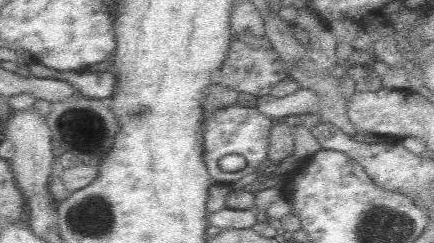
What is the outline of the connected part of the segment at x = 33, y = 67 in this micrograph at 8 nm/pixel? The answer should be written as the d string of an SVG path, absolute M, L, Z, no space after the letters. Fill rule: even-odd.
M39 62L28 64L27 68L30 74L39 78L56 78L68 82L79 95L87 98L97 98L99 100L108 100L116 92L116 74L109 70L98 73L83 71L54 71L51 68Z

